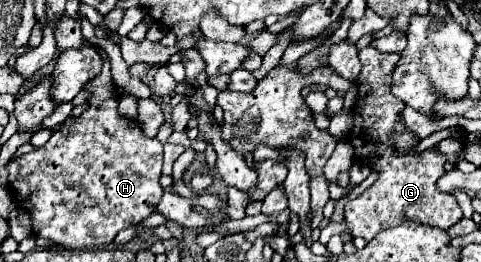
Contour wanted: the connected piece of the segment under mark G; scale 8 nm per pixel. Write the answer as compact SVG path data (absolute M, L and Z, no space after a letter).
M369 46L359 52L359 60L363 64L363 70L357 78L359 100L353 116L353 132L347 138L355 148L357 160L373 154L379 156L379 160L371 164L373 170L379 170L379 178L359 198L351 200L345 206L345 222L349 226L349 234L353 238L361 236L369 242L379 232L399 226L401 220L415 222L415 218L419 218L421 224L447 230L463 216L455 197L449 193L437 192L435 188L437 178L445 172L443 164L447 162L447 158L433 150L425 150L417 156L405 154L407 148L417 146L419 138L399 122L399 114L403 112L405 104L389 92L389 76L393 72L393 64L397 64L399 60L399 54L383 54Z

